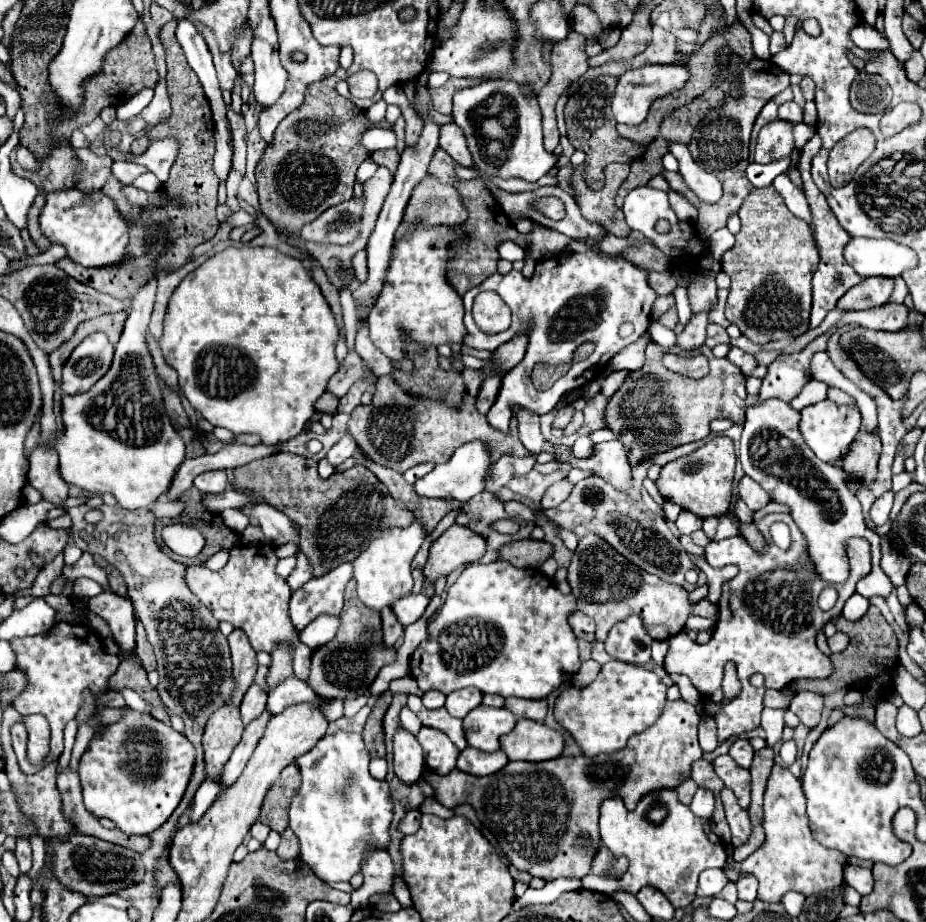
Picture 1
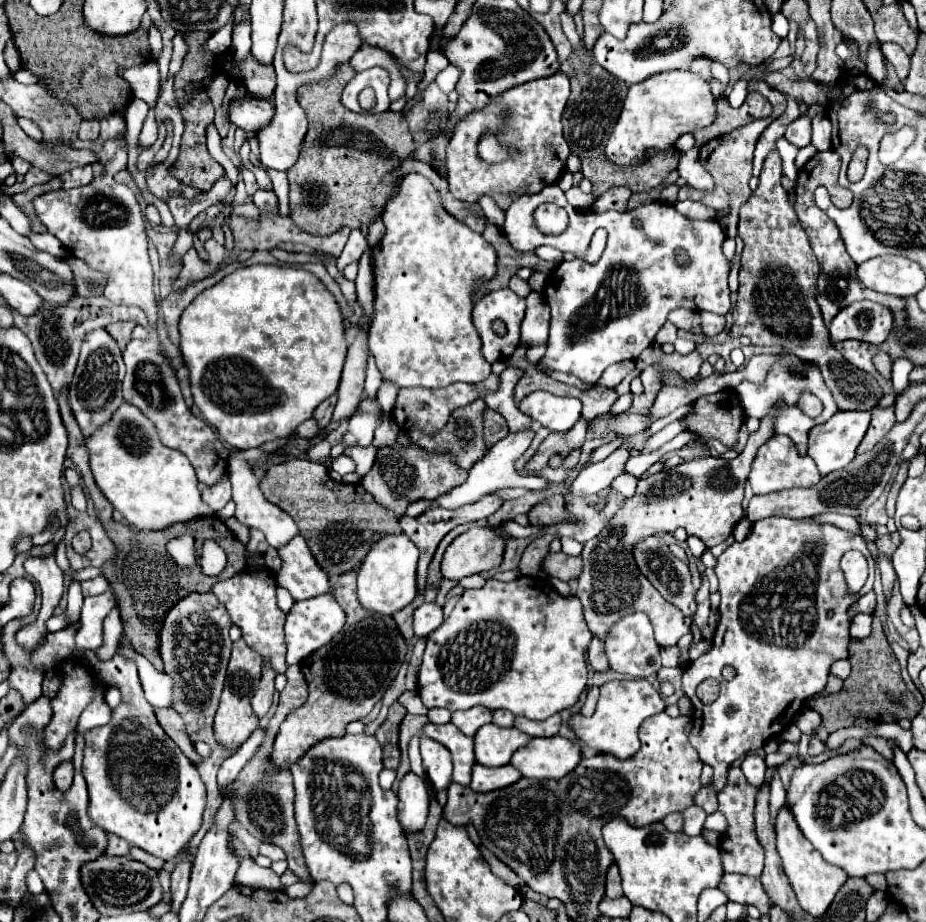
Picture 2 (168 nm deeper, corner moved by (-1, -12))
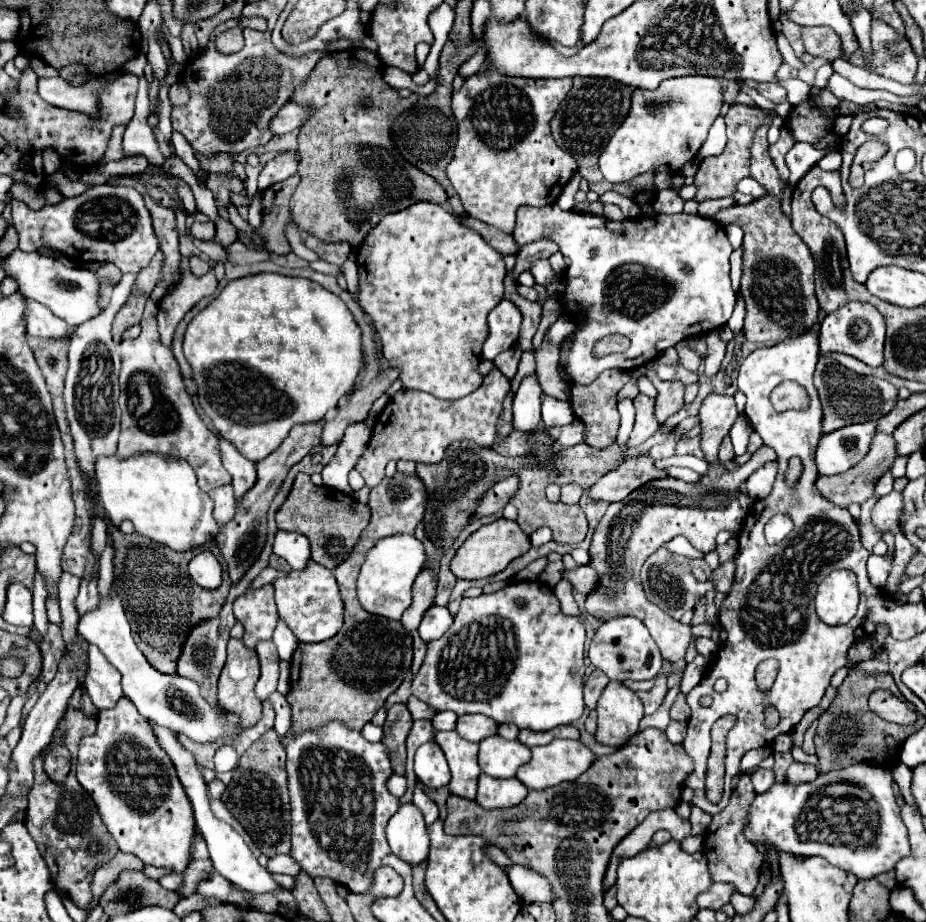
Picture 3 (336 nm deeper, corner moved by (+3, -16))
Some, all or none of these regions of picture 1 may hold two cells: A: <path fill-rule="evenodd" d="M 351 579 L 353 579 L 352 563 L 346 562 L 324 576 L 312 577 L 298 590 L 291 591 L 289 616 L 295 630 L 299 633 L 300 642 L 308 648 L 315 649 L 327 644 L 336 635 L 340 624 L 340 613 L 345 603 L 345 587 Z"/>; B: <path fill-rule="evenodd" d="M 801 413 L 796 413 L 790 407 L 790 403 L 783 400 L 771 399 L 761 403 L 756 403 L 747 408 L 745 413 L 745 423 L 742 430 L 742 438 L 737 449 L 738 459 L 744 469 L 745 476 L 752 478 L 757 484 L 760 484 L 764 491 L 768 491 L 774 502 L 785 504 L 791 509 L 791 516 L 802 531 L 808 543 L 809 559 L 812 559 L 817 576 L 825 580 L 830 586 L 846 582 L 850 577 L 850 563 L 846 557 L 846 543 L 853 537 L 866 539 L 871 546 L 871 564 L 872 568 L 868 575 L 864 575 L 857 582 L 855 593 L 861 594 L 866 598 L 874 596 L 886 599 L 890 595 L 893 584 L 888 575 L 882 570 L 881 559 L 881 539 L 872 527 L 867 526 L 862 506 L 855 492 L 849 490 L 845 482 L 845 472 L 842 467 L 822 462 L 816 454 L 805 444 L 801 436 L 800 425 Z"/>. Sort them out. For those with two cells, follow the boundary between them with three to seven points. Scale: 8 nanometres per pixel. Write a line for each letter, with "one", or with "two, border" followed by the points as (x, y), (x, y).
A: two, border (338, 617), (326, 614), (320, 615), (298, 632)
B: one

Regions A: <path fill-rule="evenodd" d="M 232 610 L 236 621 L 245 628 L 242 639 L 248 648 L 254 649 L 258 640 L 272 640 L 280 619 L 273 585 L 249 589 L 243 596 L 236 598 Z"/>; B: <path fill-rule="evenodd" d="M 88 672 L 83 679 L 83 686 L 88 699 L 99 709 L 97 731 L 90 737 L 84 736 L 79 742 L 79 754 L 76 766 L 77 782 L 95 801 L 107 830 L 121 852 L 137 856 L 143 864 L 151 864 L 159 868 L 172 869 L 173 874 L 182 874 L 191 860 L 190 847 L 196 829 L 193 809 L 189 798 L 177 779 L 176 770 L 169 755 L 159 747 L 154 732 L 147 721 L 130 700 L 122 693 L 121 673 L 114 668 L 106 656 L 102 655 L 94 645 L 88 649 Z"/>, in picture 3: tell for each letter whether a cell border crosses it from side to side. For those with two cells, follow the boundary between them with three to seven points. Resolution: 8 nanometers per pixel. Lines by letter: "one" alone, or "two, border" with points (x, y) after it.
A: one
B: two, border (122, 697), (114, 706), (99, 711)

